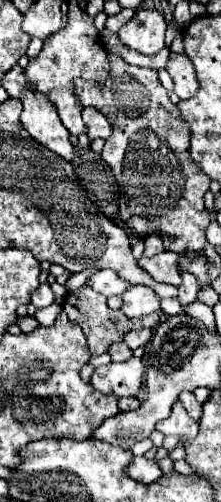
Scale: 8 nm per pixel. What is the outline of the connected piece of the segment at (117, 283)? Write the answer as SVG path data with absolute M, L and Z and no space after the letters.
M101 269L97 271L95 275L89 277L87 281L95 291L103 293L105 297L111 297L111 295L123 295L131 285L125 283L125 279L121 279L115 271L109 271L109 269Z

